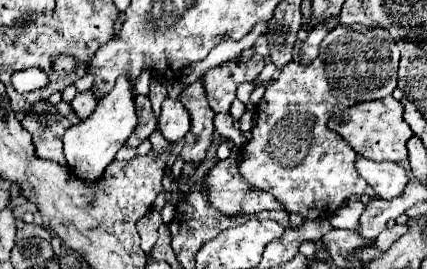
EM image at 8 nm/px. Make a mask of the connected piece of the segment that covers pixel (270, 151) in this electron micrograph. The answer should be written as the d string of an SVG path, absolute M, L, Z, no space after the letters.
M336 26L320 44L320 54L310 64L290 62L282 68L278 80L266 88L264 98L256 108L256 124L250 130L250 140L242 150L242 162L238 166L240 176L256 192L270 192L276 200L282 202L288 214L300 214L304 220L332 218L334 212L352 196L352 194L372 194L372 188L356 172L354 160L358 154L344 142L344 138L328 128L328 120L334 116L336 108L350 108L366 100L380 100L394 92L398 86L398 60L400 50L386 30L370 26Z

